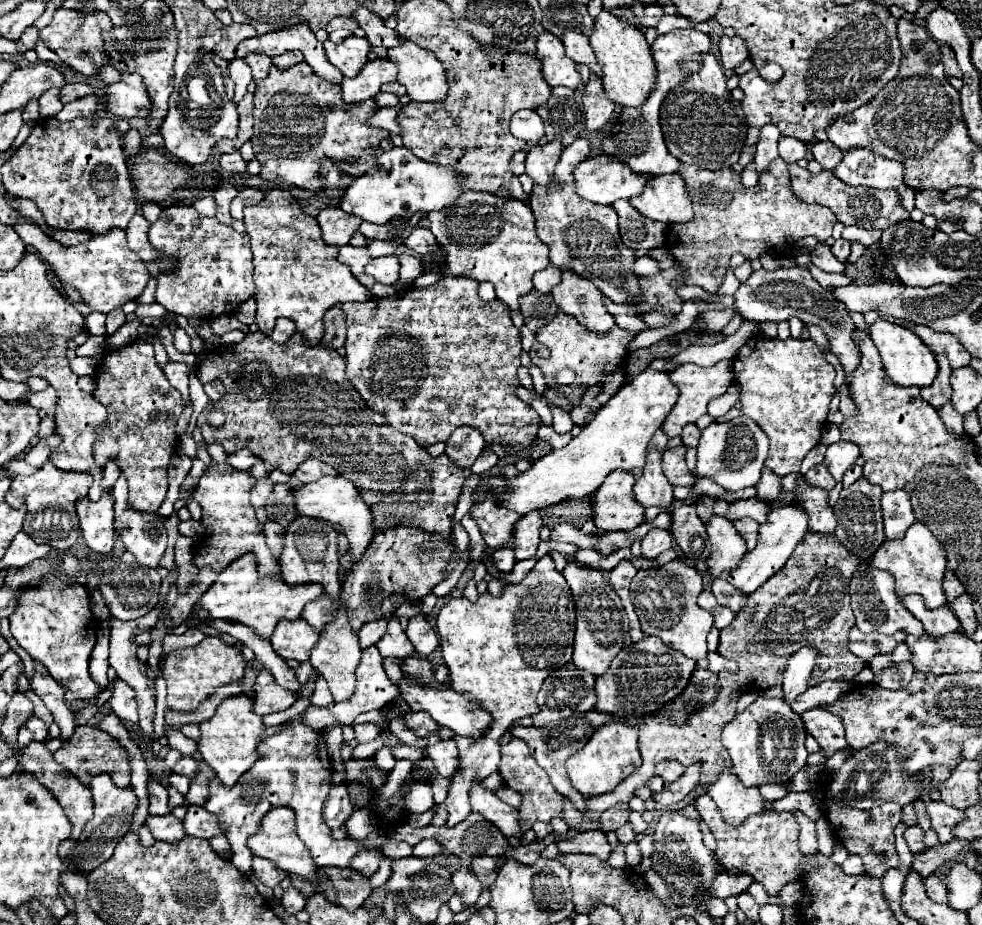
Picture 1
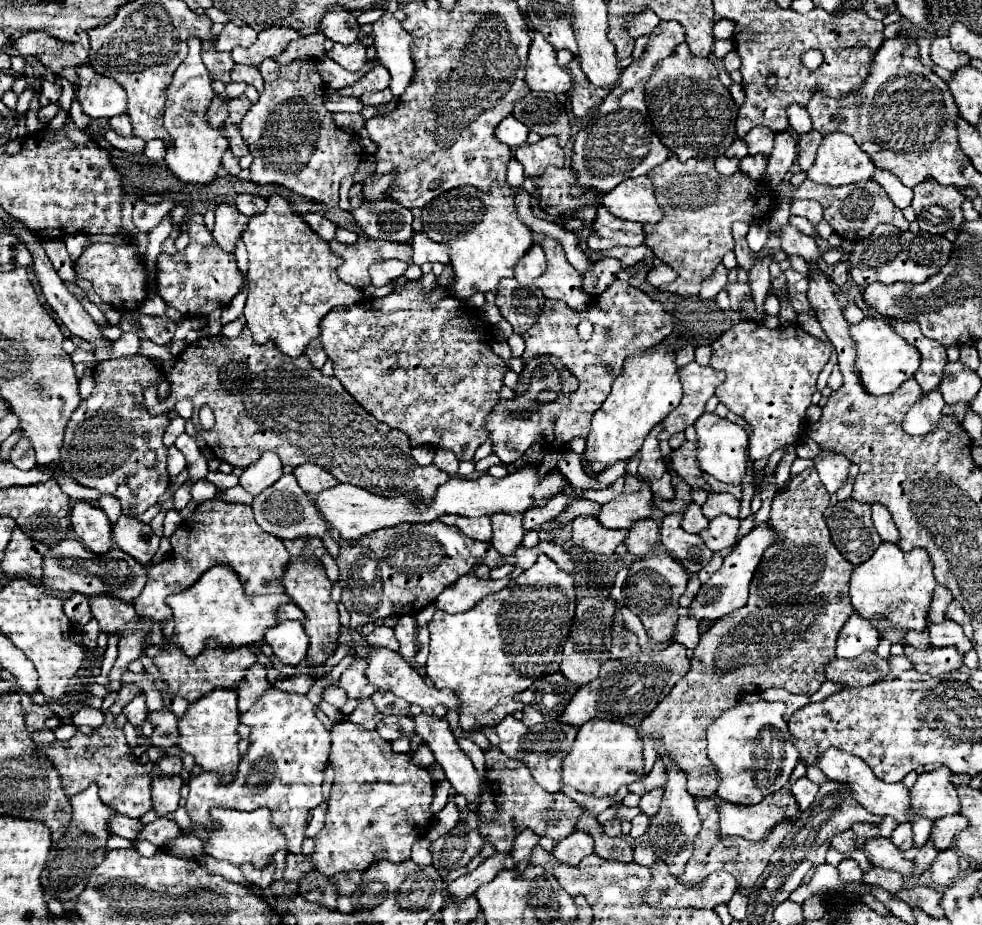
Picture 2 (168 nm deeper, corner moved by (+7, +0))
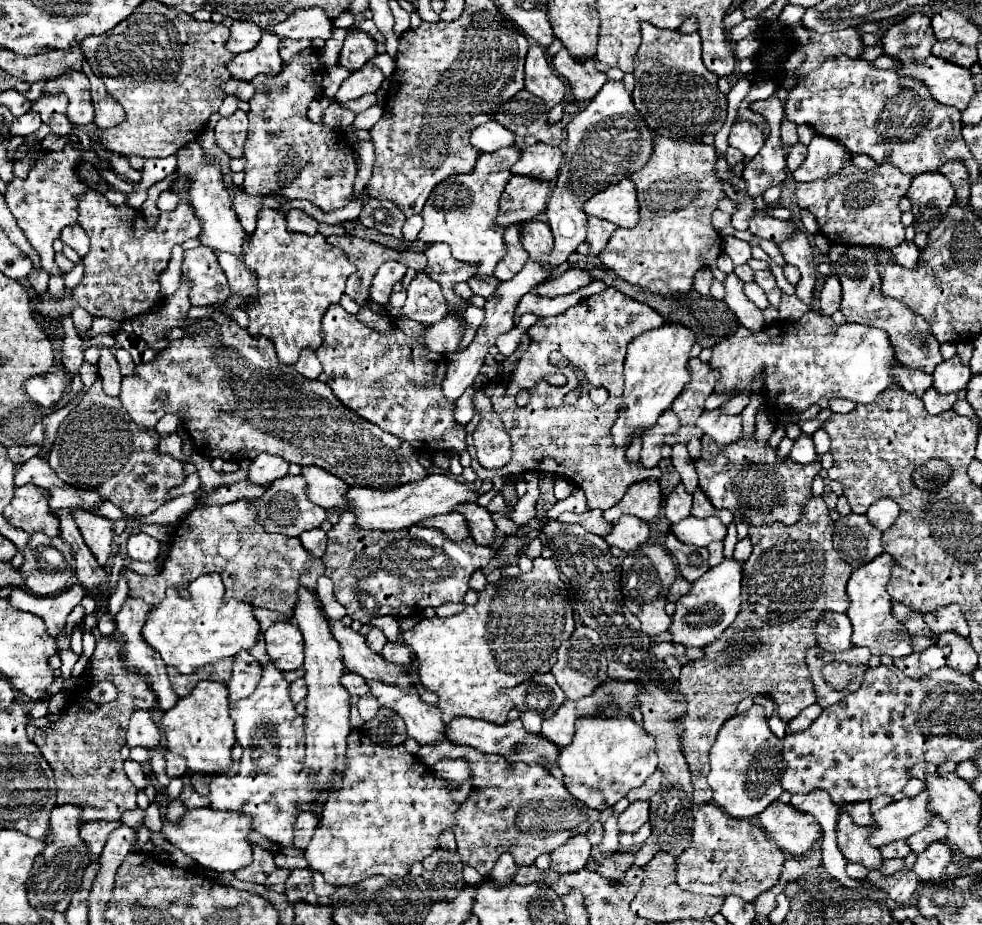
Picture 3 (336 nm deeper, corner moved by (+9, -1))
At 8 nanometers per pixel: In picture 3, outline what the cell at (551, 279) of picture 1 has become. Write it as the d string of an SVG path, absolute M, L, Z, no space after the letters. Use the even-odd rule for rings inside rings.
M520 224L506 228L504 240L506 240L506 256L498 262L498 268L494 268L494 276L498 280L510 280L512 276L518 274L518 270L522 270L522 266L528 260L528 254L520 244Z

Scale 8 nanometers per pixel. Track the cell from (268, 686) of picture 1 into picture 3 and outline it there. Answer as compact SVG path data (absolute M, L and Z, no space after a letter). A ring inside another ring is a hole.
M238 652L234 656L234 668L232 668L232 680L230 680L230 700L236 702L240 698L246 698L254 692L258 686L258 678L262 676L262 666L250 652Z

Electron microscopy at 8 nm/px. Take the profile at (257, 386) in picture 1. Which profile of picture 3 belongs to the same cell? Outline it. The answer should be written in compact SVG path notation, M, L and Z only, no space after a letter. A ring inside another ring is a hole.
M232 320L224 324L214 322L212 328L190 332L184 338L170 342L152 362L138 364L134 374L122 380L120 402L130 418L146 430L154 428L165 414L178 416L186 406L188 410L182 420L186 420L186 430L192 438L194 450L206 458L242 462L244 458L252 460L262 452L278 454L300 466L320 466L334 476L340 476L346 484L386 490L426 476L426 470L420 466L418 454L410 444L386 434L376 424L370 424L342 406L324 382L306 380L294 370L294 366L280 364L274 354L274 344L266 336L252 336ZM156 392L166 392L164 404L156 406Z

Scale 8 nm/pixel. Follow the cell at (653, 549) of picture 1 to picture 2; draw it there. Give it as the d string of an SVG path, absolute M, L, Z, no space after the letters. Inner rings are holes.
M642 519L638 521L626 535L624 539L624 545L626 549L636 555L636 557L644 557L658 541L658 535L660 535L660 529L656 525L654 519Z

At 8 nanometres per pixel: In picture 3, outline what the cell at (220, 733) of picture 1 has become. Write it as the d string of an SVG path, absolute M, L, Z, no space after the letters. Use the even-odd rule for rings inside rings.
M212 680L198 682L188 696L178 698L178 702L164 712L160 726L164 728L166 734L166 748L186 758L190 772L212 774L232 766L230 752L232 746L236 744L236 738L234 738L234 724L228 714L226 684Z

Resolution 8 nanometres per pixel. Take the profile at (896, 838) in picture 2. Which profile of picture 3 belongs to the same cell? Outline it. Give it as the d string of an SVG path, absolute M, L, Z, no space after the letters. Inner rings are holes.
M898 840L898 842L890 842L886 846L880 848L882 856L888 860L888 858L906 858L910 854L910 848L906 844L906 840Z

